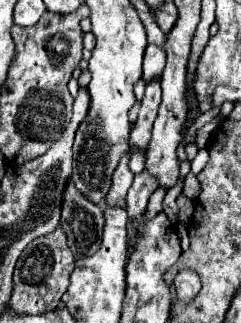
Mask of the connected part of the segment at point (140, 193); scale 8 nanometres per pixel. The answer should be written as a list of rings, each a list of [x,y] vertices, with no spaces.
[[[142,170],[140,174],[134,176],[134,182],[132,182],[132,186],[128,190],[128,198],[126,198],[126,204],[128,204],[126,212],[128,212],[130,220],[144,214],[148,198],[152,196],[152,192],[156,188],[158,188],[158,180],[152,174],[148,174],[146,170]]]

